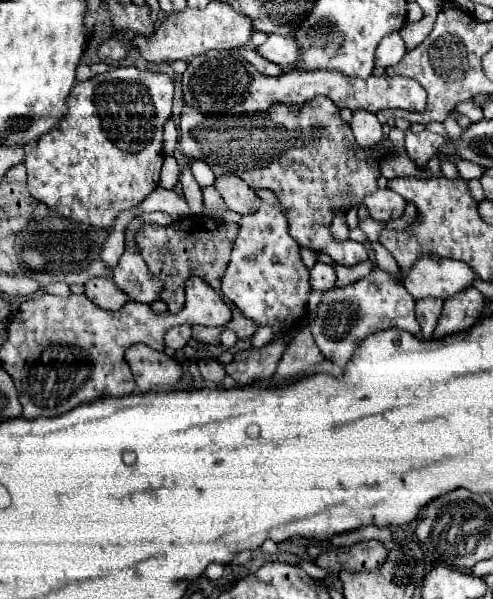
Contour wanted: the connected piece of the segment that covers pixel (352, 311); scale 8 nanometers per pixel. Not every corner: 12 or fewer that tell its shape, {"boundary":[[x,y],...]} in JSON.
{"boundary":[[374,269],[330,289],[310,331],[344,367],[364,337],[420,335],[414,297]]}

